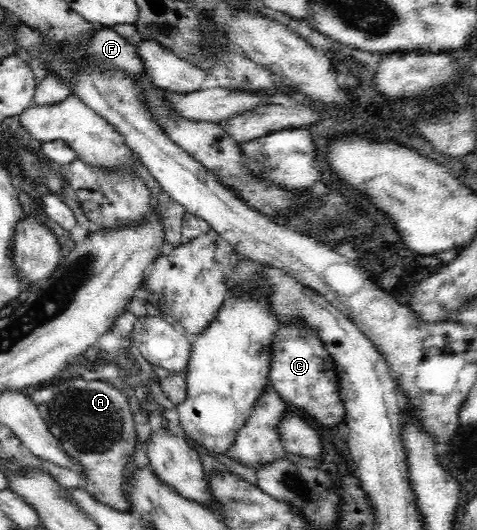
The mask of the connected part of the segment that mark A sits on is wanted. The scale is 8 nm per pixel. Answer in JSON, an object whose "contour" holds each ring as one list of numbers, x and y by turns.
{"contour":[[67,379,67,381,59,381,59,383,48,383,47,387,39,387,39,389,32,395,31,400,33,404,37,406,39,413,42,415,42,418,45,420,49,431,53,434,55,439,58,439,63,446,67,455,71,455,72,459,78,461,84,469,84,475,82,487,87,490,87,493,90,493,95,500,109,505,112,509,115,509,119,512,128,512,130,511,129,503,127,499,123,496,123,486,121,485,124,481,124,474,126,473,127,464,132,460,133,455,135,455,135,446,137,445,137,434,135,431,135,422,133,422,133,416,131,416,131,411,129,410,129,404,127,401,127,396,125,396,122,391,122,387,115,382,108,382,105,380,83,380,79,379]]}

